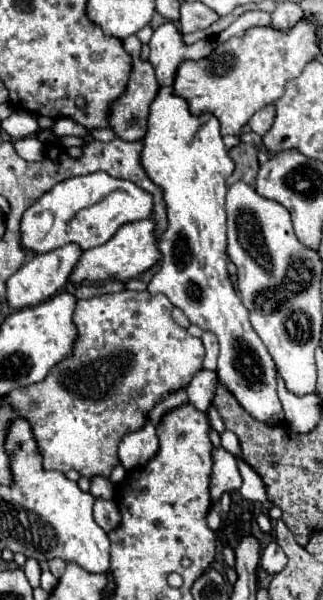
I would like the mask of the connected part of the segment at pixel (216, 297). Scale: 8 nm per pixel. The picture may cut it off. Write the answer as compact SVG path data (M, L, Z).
M167 21L155 29L149 47L149 63L155 67L159 93L149 109L141 165L147 177L161 187L169 221L169 227L159 239L161 267L149 283L149 293L167 295L175 307L185 311L191 323L217 335L217 375L249 415L263 423L283 423L283 411L275 391L275 363L253 331L249 313L237 297L227 273L225 179L233 173L235 165L223 145L217 117L209 111L193 115L189 103L173 93L177 67L189 59L199 61L209 57L211 41L187 45L175 23Z

